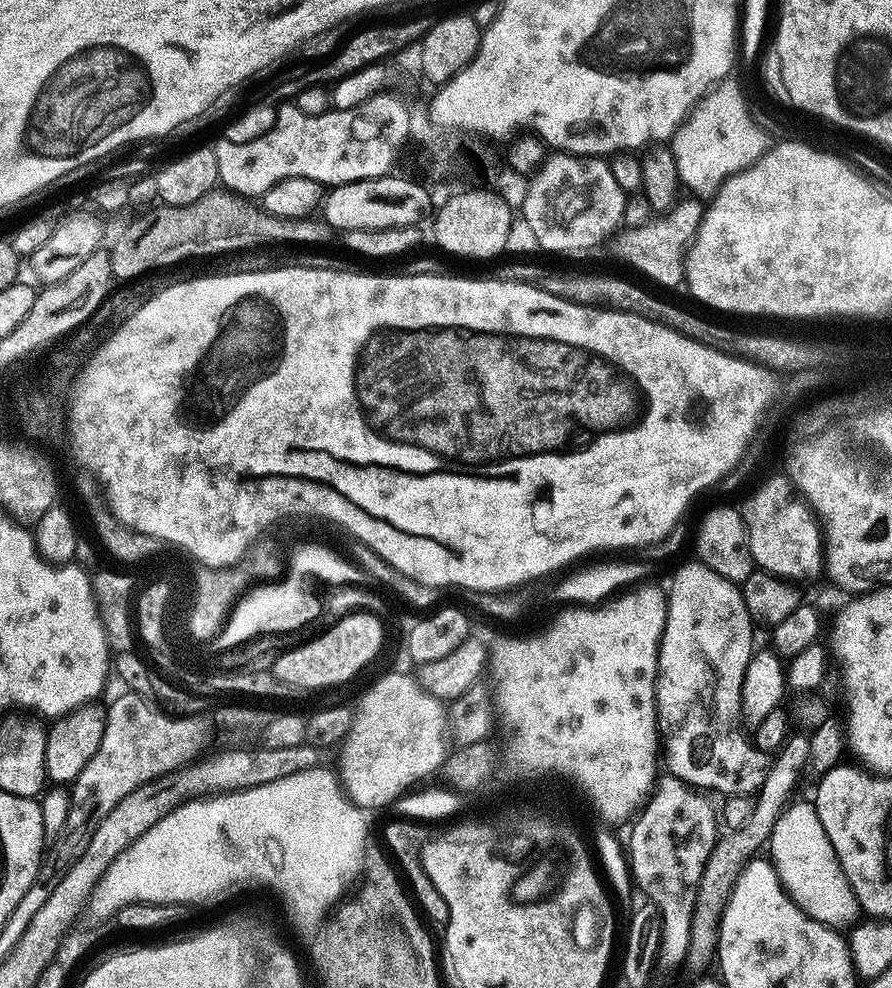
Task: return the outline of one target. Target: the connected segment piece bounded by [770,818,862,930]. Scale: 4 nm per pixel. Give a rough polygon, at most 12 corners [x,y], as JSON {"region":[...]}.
{"region":[[812,818],[771,845],[780,885],[816,924],[862,909],[826,830]]}

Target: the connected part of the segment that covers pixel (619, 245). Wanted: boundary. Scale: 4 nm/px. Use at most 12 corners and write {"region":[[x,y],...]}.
{"region":[[705,205],[625,227],[612,252],[660,284],[684,280]]}

